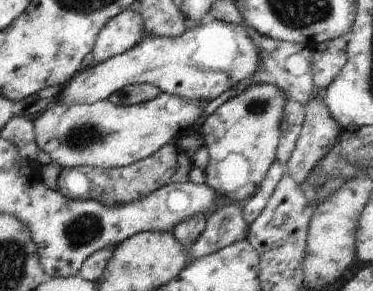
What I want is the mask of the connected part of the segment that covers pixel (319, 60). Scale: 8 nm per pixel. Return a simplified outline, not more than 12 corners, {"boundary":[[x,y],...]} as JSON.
{"boundary":[[343,38],[312,47],[313,85],[325,91],[348,62]]}

